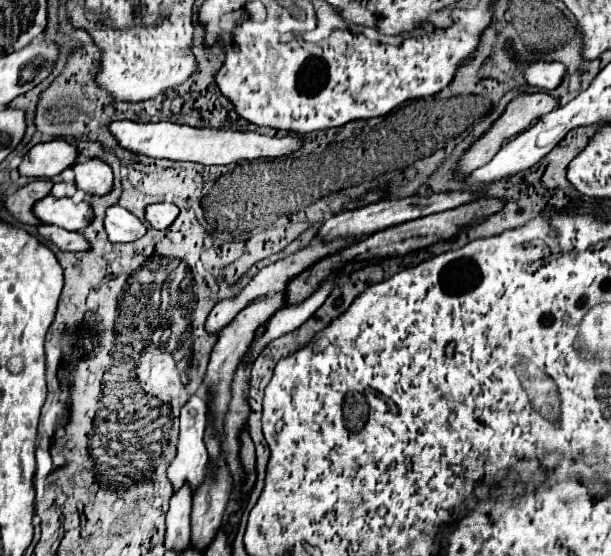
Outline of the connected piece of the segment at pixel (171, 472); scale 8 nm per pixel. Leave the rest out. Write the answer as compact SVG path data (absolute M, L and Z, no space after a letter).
M191 396L189 402L183 406L181 410L181 424L179 424L179 440L177 440L177 454L175 458L169 462L167 466L167 480L173 486L173 492L181 490L185 484L189 484L191 492L195 494L195 490L205 482L205 466L209 460L207 448L203 444L203 432L205 432L205 402L199 396Z

